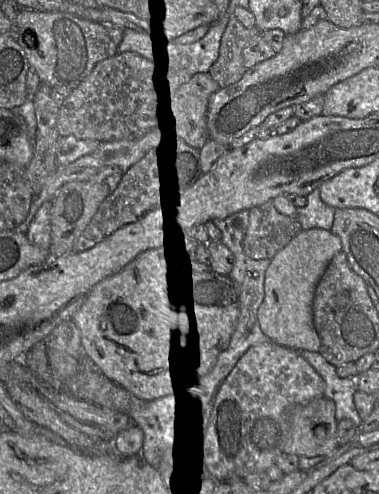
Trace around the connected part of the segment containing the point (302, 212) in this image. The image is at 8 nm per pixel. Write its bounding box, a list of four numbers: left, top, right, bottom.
[298,188,335,230]

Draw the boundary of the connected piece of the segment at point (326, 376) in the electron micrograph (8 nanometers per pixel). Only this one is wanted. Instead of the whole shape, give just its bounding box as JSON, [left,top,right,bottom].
[297,351,362,426]

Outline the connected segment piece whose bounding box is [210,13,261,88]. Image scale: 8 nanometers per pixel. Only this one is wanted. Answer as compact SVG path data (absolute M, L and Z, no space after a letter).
M234 13L230 15L227 27L221 39L220 53L210 69L213 79L220 88L238 82L246 73L243 51L248 43L261 35L257 26L247 27Z

